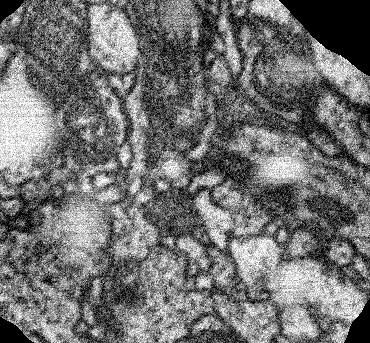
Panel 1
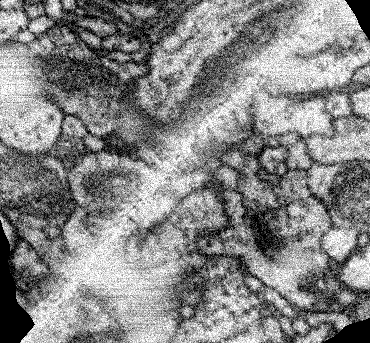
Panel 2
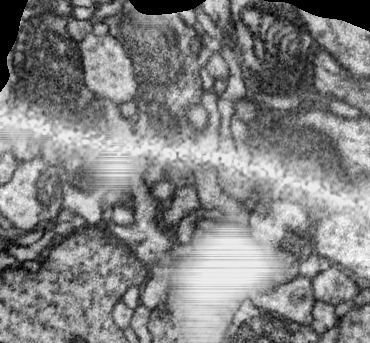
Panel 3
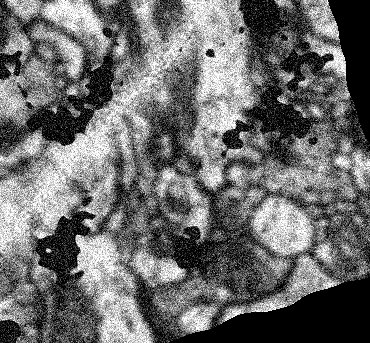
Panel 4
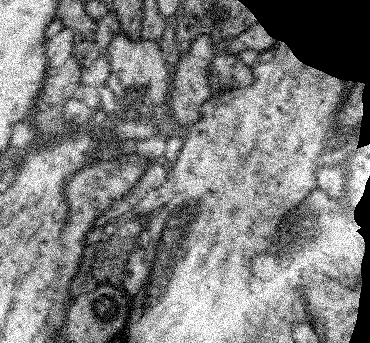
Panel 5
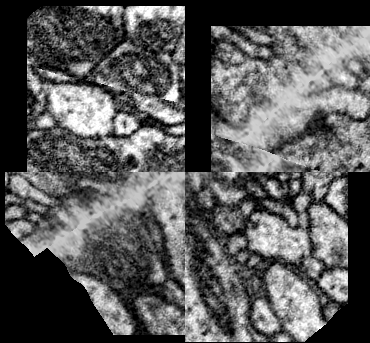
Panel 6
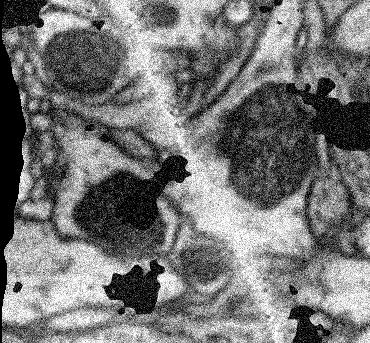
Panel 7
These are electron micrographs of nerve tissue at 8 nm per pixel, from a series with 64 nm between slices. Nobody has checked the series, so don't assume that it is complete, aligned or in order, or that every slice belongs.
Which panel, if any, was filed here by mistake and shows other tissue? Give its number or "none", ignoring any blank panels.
7

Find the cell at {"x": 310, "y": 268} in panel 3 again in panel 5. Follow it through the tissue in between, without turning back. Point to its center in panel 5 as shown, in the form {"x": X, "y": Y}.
{"x": 153, "y": 25}

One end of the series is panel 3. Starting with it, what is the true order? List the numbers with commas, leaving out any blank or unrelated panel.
3, 1, 6, 2, 4, 5

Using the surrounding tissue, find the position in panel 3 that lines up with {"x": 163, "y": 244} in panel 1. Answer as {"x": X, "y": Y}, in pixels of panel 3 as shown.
{"x": 185, "y": 247}

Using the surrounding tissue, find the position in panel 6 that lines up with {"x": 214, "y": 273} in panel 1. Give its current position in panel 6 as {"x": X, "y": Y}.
{"x": 285, "y": 195}

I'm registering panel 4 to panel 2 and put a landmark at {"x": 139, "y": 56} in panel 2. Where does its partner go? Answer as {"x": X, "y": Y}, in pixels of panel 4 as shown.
{"x": 250, "y": 97}

